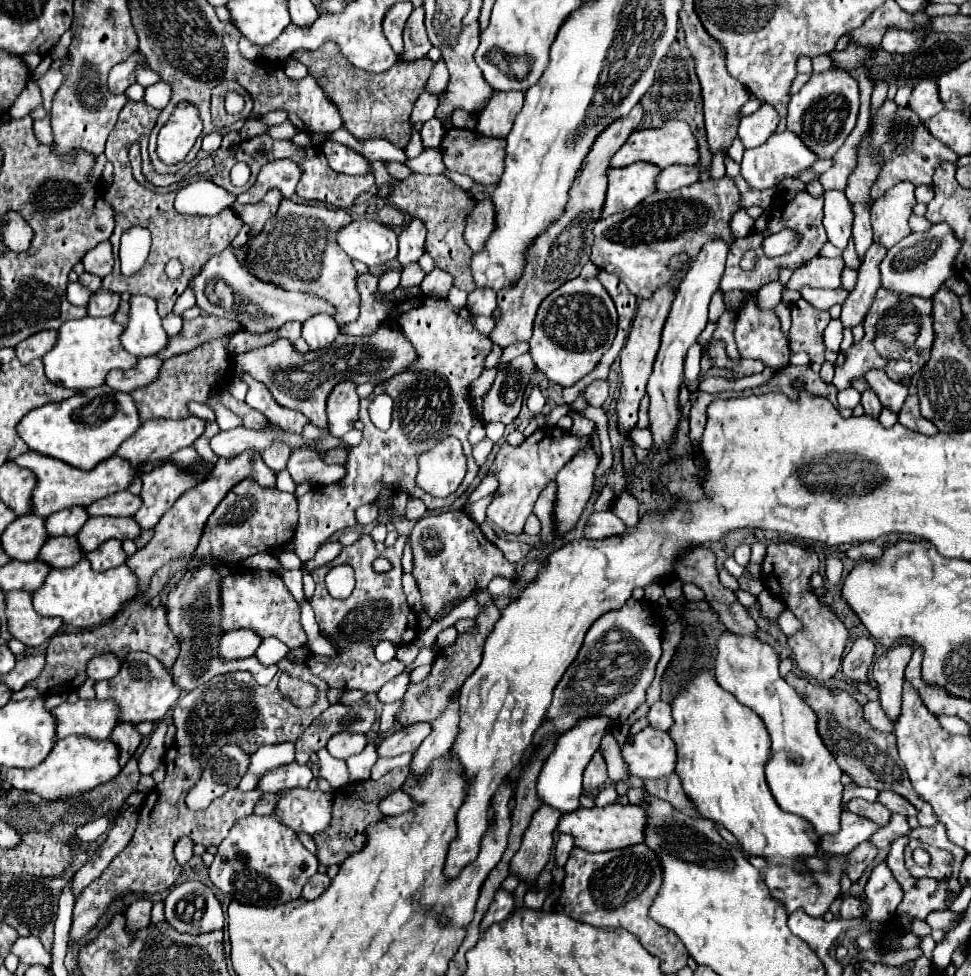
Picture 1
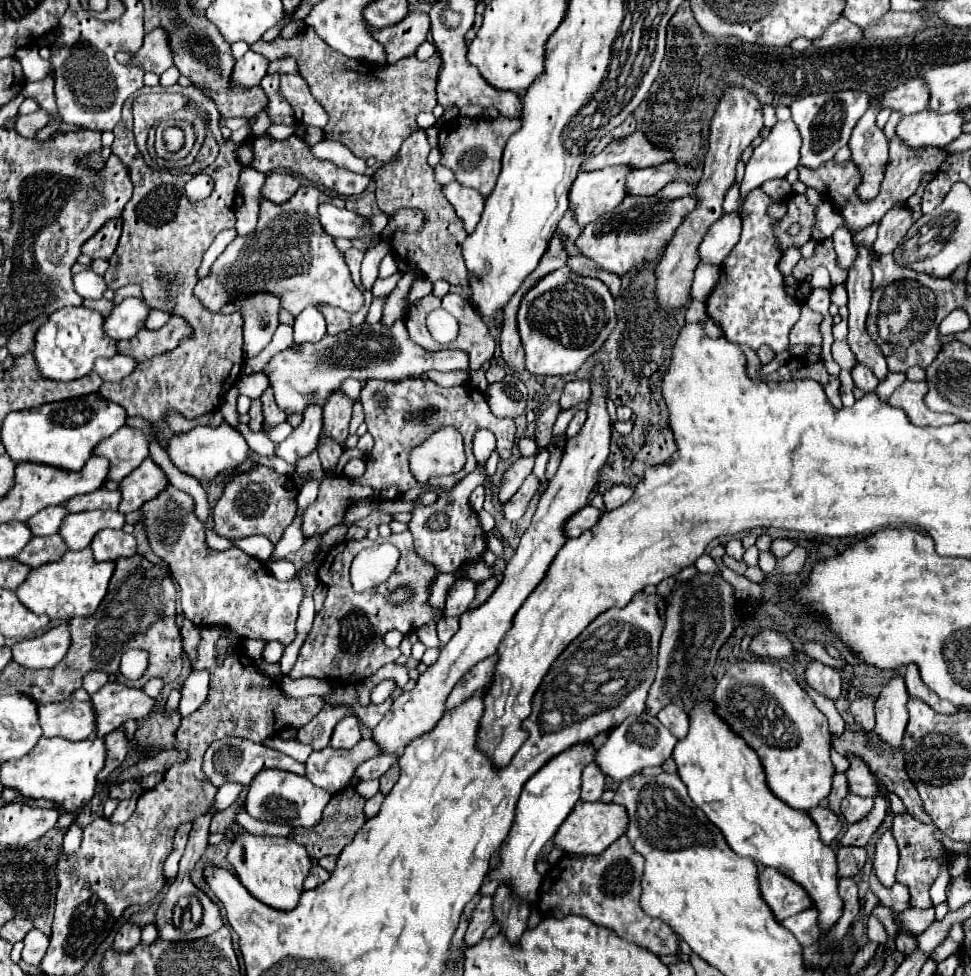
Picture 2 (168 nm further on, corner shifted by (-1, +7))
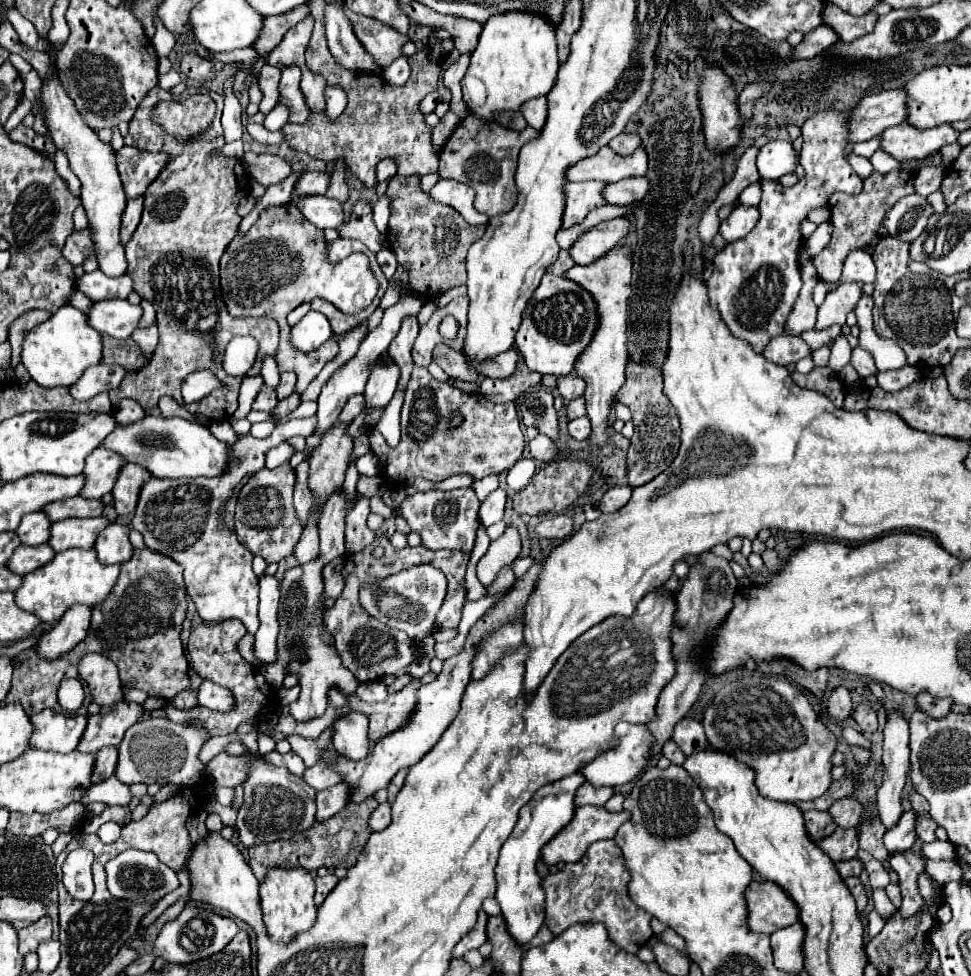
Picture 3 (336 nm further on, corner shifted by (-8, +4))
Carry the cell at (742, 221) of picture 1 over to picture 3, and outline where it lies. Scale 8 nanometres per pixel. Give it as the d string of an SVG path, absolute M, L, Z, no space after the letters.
M771 140L759 148L757 168L761 178L779 180L783 174L791 174L795 170L797 156L791 142Z

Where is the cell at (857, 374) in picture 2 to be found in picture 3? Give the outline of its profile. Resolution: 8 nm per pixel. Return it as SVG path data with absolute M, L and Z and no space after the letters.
M853 348L853 354L851 354L851 366L857 370L857 374L861 378L869 376L869 374L877 374L877 368L875 368L875 362L873 362L873 356L869 356L867 350L863 348Z

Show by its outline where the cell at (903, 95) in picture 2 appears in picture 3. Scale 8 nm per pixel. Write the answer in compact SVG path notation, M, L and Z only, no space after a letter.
M903 88L869 94L849 110L849 144L879 136L885 128L905 122L907 106Z

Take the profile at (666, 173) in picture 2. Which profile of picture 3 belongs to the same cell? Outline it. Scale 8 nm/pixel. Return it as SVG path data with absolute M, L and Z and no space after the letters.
M625 178L619 182L607 184L603 196L607 204L627 206L627 204L633 204L635 200L641 200L647 190L649 190L647 178Z

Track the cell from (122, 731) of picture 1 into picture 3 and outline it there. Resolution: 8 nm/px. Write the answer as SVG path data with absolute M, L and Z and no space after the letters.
M109 746L95 754L95 768L93 768L93 784L99 784L115 774L117 764L117 748Z

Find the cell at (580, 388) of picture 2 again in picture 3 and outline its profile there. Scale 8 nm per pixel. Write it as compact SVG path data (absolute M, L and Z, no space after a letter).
M567 374L557 378L557 390L565 398L565 402L569 402L585 392L585 382L577 374Z

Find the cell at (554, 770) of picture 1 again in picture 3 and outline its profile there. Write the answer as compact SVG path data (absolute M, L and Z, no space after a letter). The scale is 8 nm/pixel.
M571 774L565 776L553 784L545 784L541 786L533 800L523 806L521 810L521 818L517 822L517 828L513 830L513 834L507 838L507 842L501 848L501 856L499 856L499 864L495 868L497 874L497 902L503 910L503 918L507 924L509 934L513 936L513 940L527 948L529 942L533 940L533 936L539 932L539 928L543 926L545 920L545 892L541 888L541 878L535 870L535 862L539 858L541 848L565 826L569 824L573 812L575 812L575 790L583 784L583 776L581 774Z

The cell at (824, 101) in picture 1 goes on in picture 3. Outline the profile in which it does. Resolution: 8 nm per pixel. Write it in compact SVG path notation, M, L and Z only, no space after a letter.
M837 110L817 112L801 130L803 150L799 162L805 168L803 180L795 186L781 186L771 180L761 182L763 198L759 202L761 218L757 226L745 238L729 242L715 256L713 274L707 280L711 304L717 306L731 334L749 342L755 352L763 352L771 338L785 332L787 314L793 310L799 296L799 250L803 246L803 236L799 232L801 222L813 208L827 206L833 192L859 194L863 188L863 180L843 158L847 146L847 114Z

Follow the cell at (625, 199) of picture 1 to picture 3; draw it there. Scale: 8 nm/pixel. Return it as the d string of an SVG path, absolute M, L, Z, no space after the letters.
M597 180L589 182L567 182L565 184L565 210L561 228L571 228L575 224L581 224L585 216L597 208L603 206L605 200L601 196L605 184Z

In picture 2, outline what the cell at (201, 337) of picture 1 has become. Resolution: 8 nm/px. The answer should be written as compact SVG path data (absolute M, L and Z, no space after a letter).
M174 315L164 327L160 329L142 329L136 337L128 341L118 341L118 353L130 355L136 361L146 361L152 359L160 353L172 351L180 345L182 339L192 337L192 329L188 321L180 315Z

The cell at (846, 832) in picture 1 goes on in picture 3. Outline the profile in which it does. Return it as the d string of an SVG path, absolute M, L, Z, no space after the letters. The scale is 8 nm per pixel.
M809 810L809 812L803 812L803 820L805 820L805 830L807 830L807 836L817 842L829 834L833 834L833 830L837 828L833 818L829 816L829 812L817 812L817 810Z

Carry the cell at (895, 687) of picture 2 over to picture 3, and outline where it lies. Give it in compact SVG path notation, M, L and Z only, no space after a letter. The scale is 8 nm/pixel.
M891 714L883 734L883 784L877 790L877 806L883 826L891 828L903 814L901 792L909 772L909 724L899 714Z

